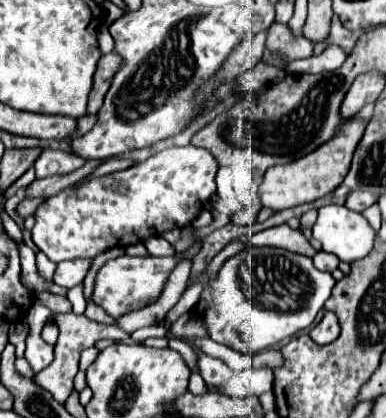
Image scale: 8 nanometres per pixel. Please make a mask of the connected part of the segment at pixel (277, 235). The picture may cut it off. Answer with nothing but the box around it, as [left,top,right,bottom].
[252,225,316,257]

